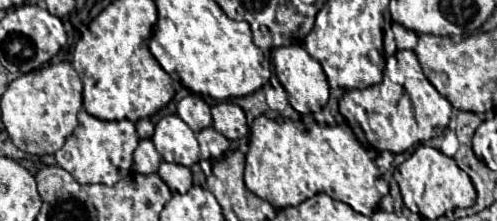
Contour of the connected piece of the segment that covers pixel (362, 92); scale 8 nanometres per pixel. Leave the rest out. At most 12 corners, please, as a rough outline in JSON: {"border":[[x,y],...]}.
{"border":[[416,54],[386,59],[380,84],[346,91],[371,147],[398,154],[440,136],[452,104]]}

